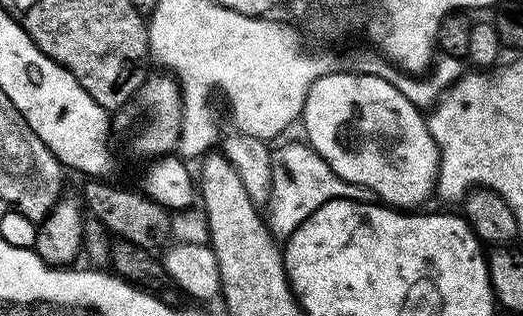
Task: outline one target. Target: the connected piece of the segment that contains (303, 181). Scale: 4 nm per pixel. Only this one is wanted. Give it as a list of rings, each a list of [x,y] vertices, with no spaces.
[[[306,143],[283,145],[279,150],[276,148],[273,160],[272,193],[265,206],[265,220],[276,239],[291,237],[293,231],[297,231],[297,227],[301,227],[301,223],[317,211],[317,207],[333,199],[364,200],[363,186],[341,179],[341,175],[337,175],[337,171],[333,171],[333,167],[329,167],[329,163],[325,163],[325,159],[321,159],[321,155],[317,155],[317,151]]]

